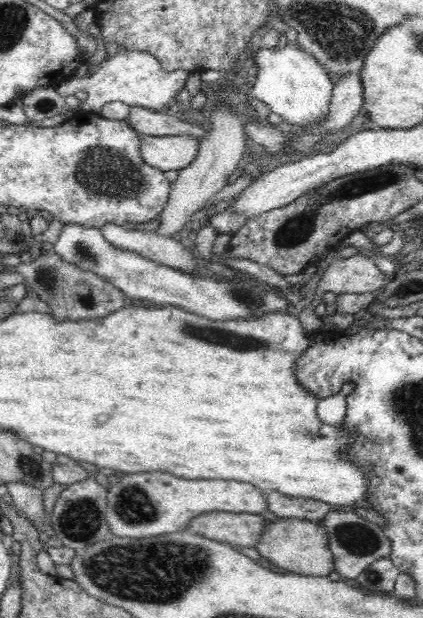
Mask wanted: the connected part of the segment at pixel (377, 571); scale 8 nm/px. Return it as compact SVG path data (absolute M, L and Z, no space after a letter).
M389 557L380 558L362 571L356 582L365 593L386 594L393 591L400 574L401 571Z

